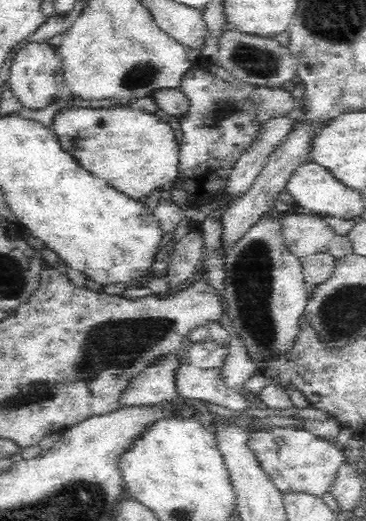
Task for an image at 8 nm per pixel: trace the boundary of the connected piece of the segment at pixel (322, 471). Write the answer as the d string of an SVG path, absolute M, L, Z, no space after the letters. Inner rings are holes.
M271 426L269 429L249 431L244 446L252 452L260 469L272 480L274 487L282 494L308 494L324 497L331 493L338 470L344 463L343 449L307 429Z

